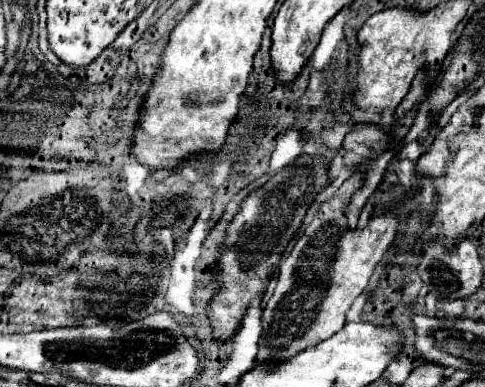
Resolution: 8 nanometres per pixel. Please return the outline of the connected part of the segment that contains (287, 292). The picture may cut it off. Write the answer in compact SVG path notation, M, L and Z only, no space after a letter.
M356 172L338 188L338 192L330 200L326 200L320 206L314 220L306 226L304 234L294 244L292 252L280 264L276 290L262 312L262 336L258 340L256 362L284 362L284 358L292 358L292 354L298 354L300 350L306 350L330 338L340 330L338 326L344 326L344 318L352 302L362 292L368 290L368 282L374 274L374 268L382 262L386 250L396 238L398 220L392 214L374 216L368 220L368 226L364 230L348 230L344 210L350 202L350 196L360 186L362 186L362 180L358 180L358 172Z

